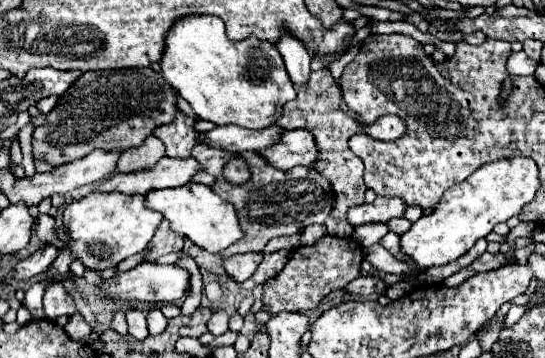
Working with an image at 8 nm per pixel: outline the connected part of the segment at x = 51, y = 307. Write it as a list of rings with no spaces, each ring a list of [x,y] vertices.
[[[60,281],[52,283],[52,285],[46,289],[46,293],[44,293],[44,313],[46,313],[48,319],[76,313],[74,301],[72,301],[72,297],[64,291],[64,287],[62,287]]]

